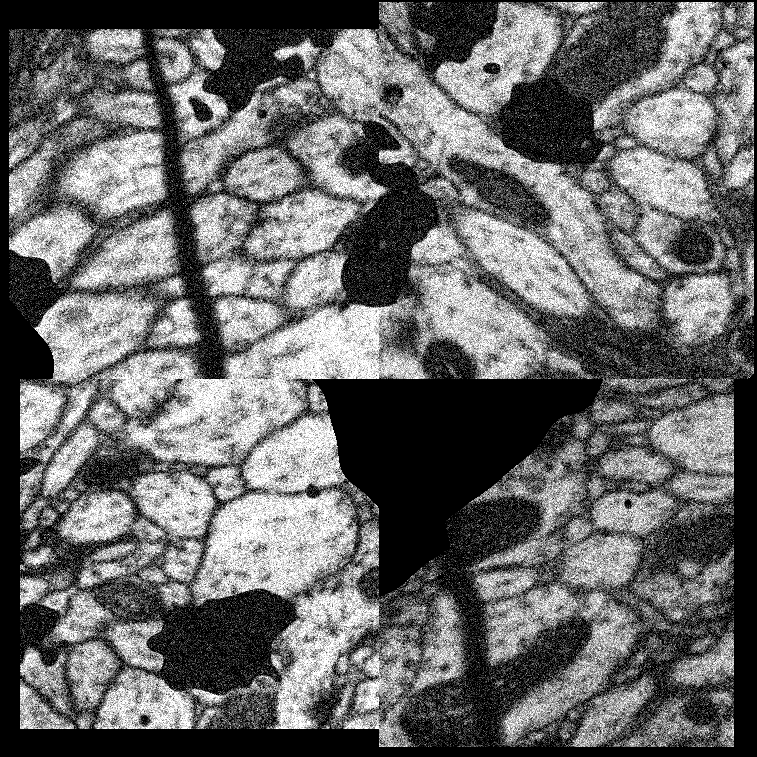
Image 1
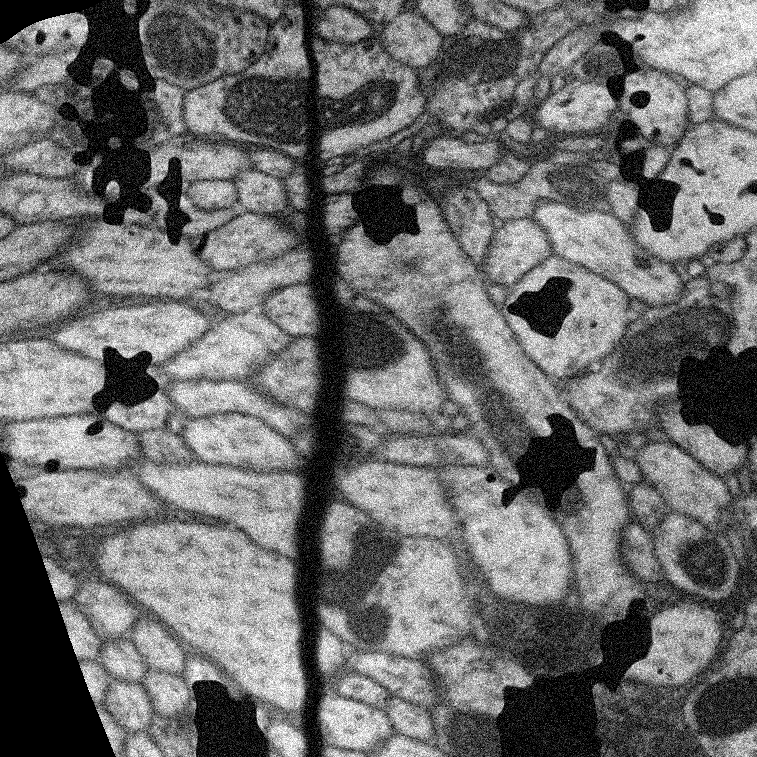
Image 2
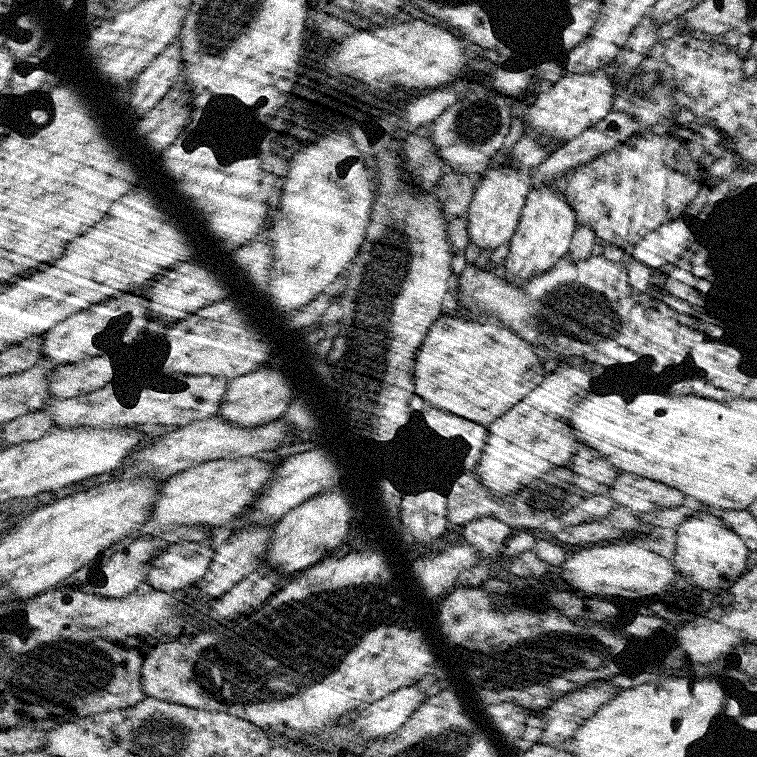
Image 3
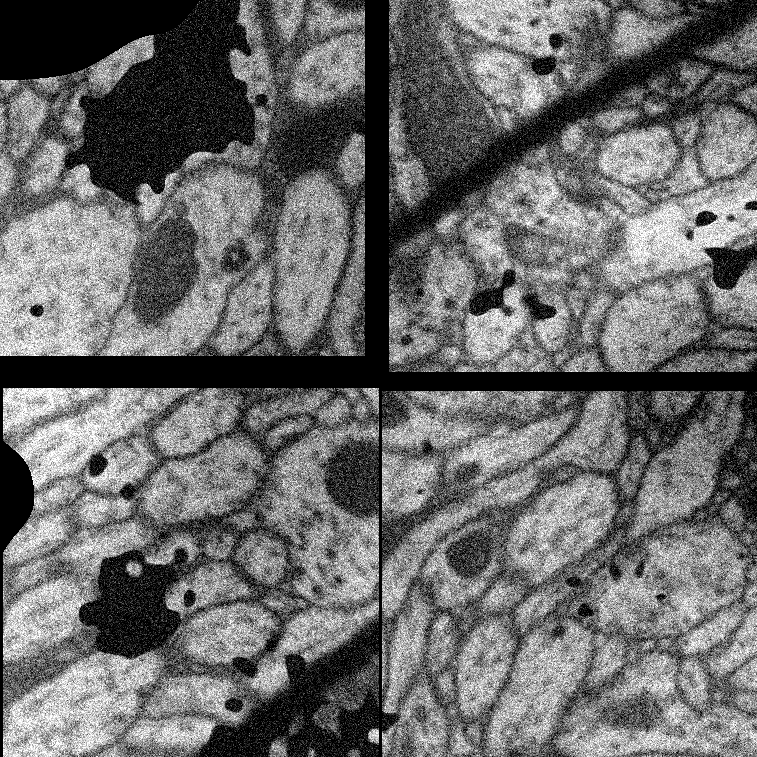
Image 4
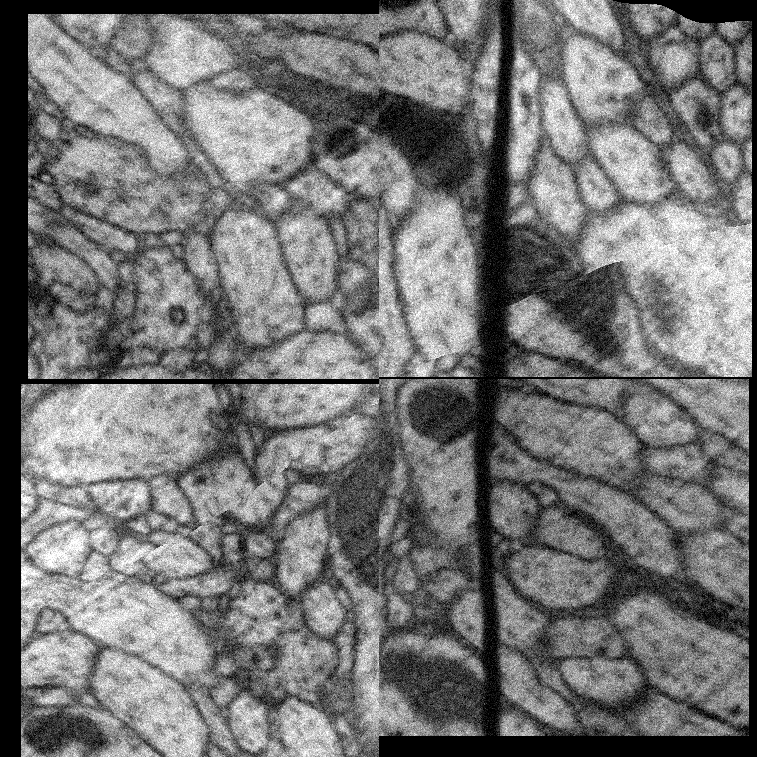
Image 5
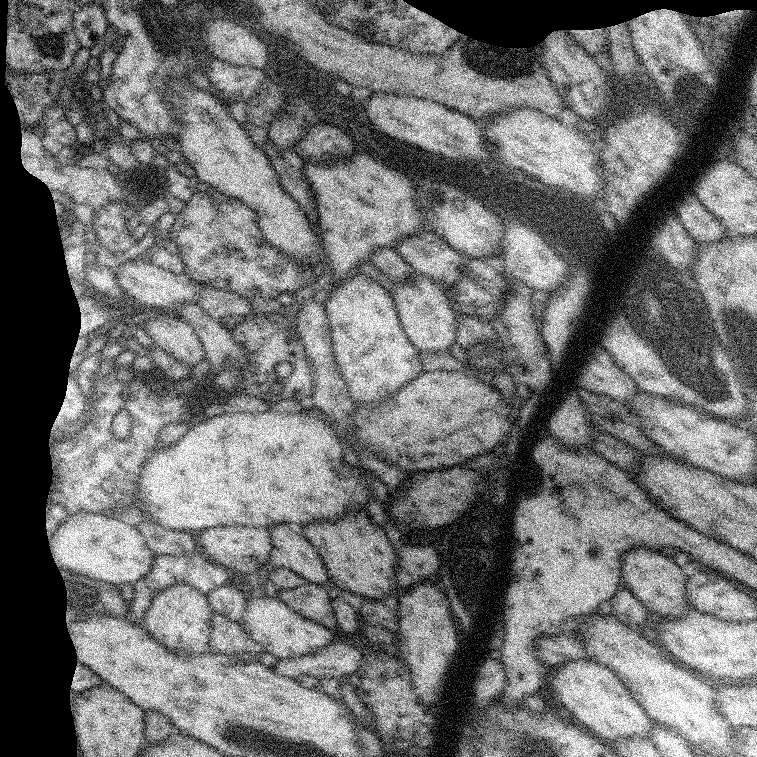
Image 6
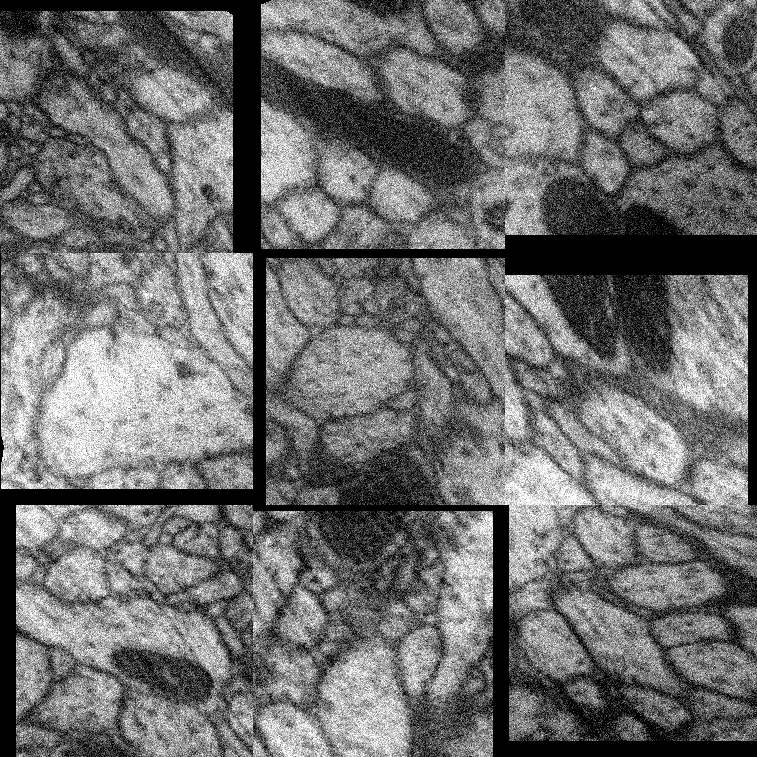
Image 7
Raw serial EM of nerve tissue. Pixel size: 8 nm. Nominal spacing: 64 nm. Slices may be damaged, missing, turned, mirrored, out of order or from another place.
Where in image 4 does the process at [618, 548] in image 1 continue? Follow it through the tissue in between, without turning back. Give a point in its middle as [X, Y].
[493, 325]

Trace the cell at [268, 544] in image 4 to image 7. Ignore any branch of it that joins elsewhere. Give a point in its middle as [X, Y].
[606, 538]

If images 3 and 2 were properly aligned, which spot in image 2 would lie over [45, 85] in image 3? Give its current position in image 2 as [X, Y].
[266, 708]

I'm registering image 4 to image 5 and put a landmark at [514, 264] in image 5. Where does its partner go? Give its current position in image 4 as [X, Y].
[176, 260]

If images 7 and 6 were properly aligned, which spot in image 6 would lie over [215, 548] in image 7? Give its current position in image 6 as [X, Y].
[331, 617]

